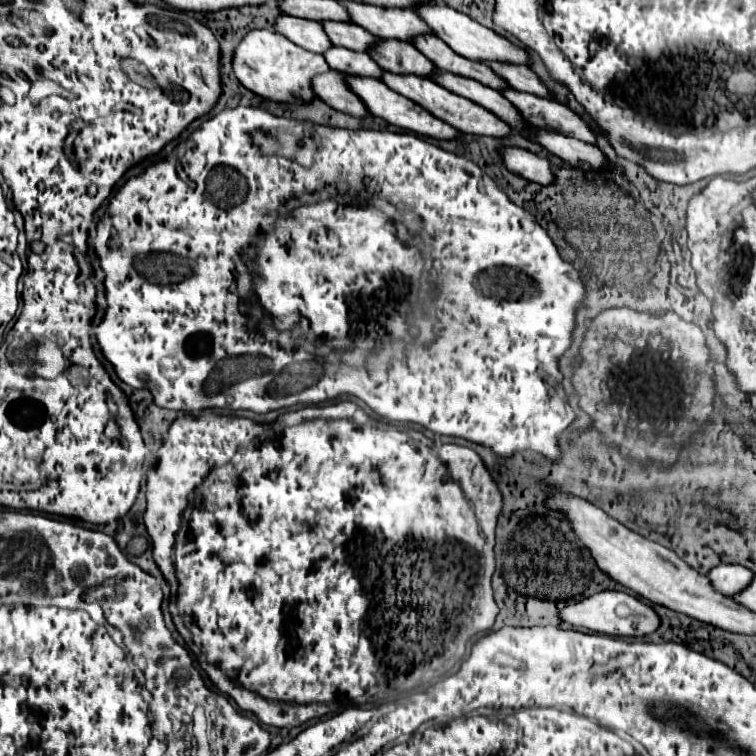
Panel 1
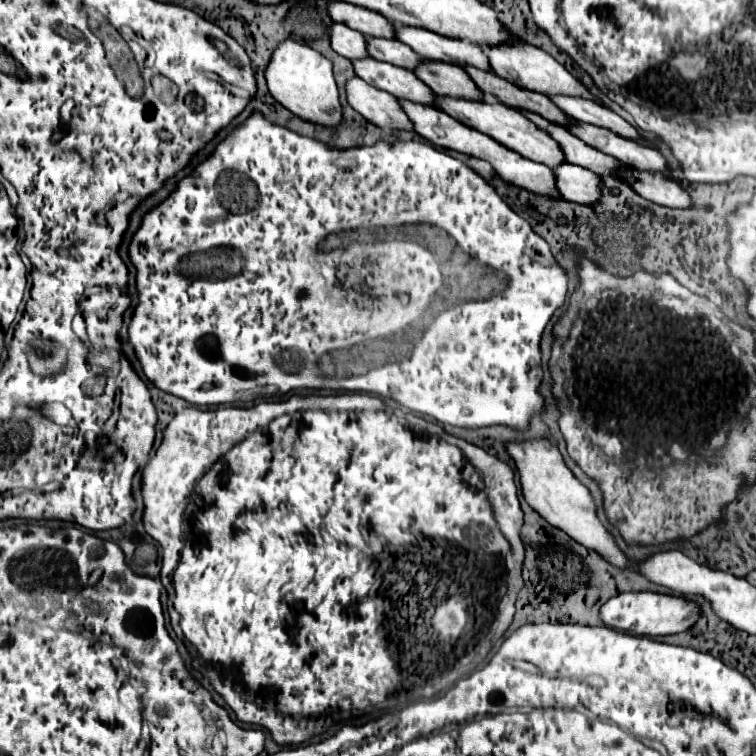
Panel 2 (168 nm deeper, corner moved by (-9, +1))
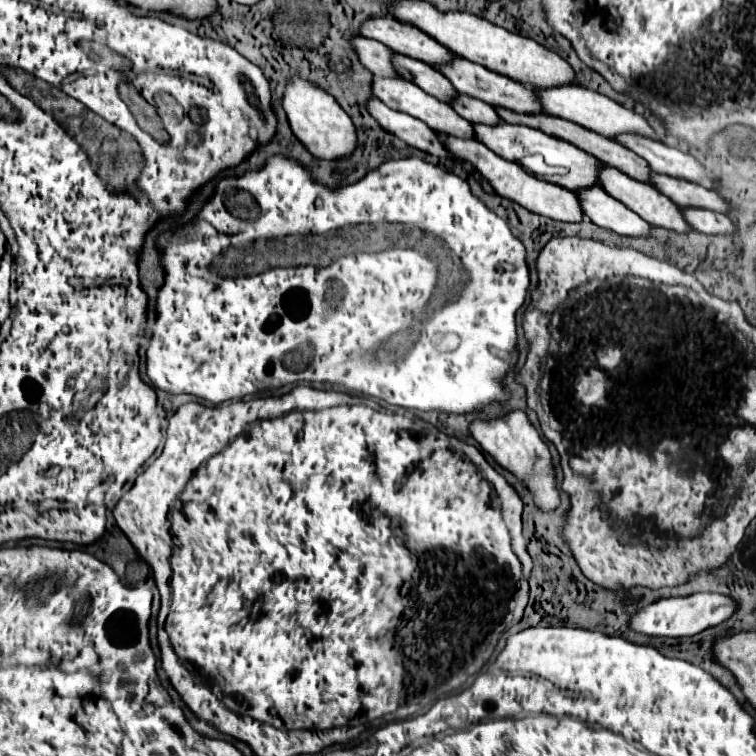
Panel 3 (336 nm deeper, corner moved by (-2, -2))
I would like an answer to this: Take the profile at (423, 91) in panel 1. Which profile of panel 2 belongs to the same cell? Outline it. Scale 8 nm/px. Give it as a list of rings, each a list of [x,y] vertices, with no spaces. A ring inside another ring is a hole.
[[[438,96],[438,108],[444,110],[446,114],[450,114],[452,118],[460,120],[466,126],[472,126],[474,130],[494,138],[496,142],[504,144],[506,148],[512,148],[514,152],[518,152],[520,156],[528,158],[528,160],[536,160],[540,164],[546,164],[548,168],[556,168],[558,164],[564,162],[564,152],[560,152],[560,146],[556,144],[556,140],[552,140],[546,132],[540,132],[540,128],[536,128],[536,124],[532,124],[522,112],[512,110],[500,102],[496,104],[488,104],[488,102],[468,102],[468,100],[460,100],[460,98],[446,98],[446,96]]]

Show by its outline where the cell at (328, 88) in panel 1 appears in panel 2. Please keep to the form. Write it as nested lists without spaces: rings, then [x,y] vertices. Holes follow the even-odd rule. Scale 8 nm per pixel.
[[[352,78],[346,82],[346,94],[350,106],[374,126],[414,132],[412,120],[408,120],[406,112],[400,106],[400,100],[392,94],[378,90],[360,78]]]

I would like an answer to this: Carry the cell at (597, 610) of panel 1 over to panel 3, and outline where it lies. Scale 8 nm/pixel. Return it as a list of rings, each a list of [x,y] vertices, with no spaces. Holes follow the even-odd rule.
[[[695,593],[689,597],[667,597],[653,601],[639,611],[635,611],[629,619],[629,627],[637,633],[649,635],[649,637],[691,637],[701,633],[707,627],[715,627],[723,621],[727,621],[735,611],[735,603],[717,593]]]

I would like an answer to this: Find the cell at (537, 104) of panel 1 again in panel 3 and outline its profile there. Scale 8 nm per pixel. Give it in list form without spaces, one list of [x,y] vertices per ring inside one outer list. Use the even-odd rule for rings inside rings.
[[[649,171],[649,179],[657,191],[661,191],[665,197],[669,197],[677,205],[711,207],[711,209],[721,211],[721,213],[729,211],[729,205],[715,191],[709,191],[697,183],[669,177],[669,175],[661,175],[655,171]]]

